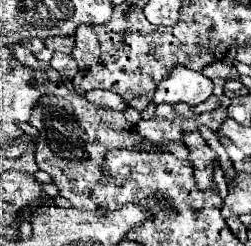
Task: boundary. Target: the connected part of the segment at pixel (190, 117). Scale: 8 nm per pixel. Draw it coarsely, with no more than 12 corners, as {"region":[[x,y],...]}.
{"region":[[185,103],[160,104],[136,129],[161,145],[200,125],[218,131],[224,107],[197,115]]}

